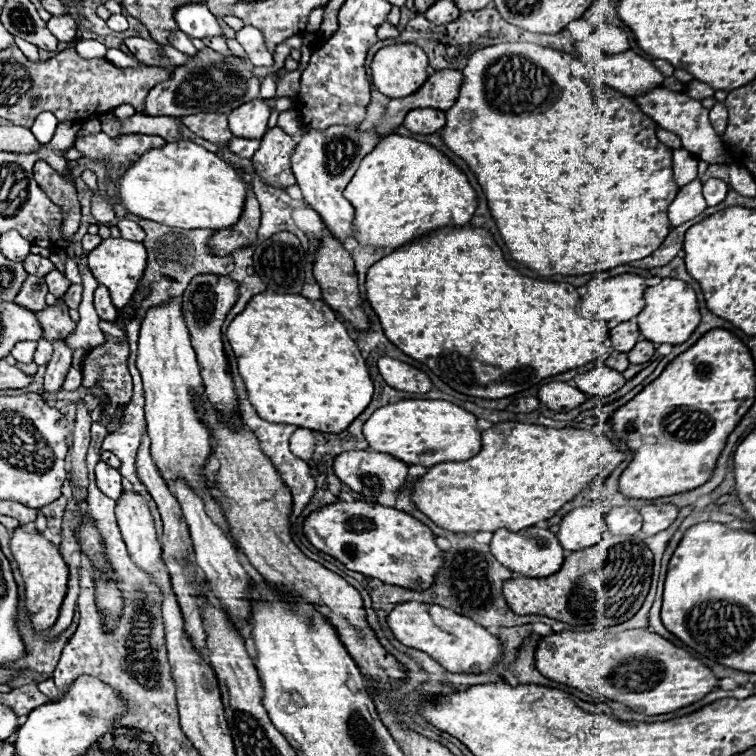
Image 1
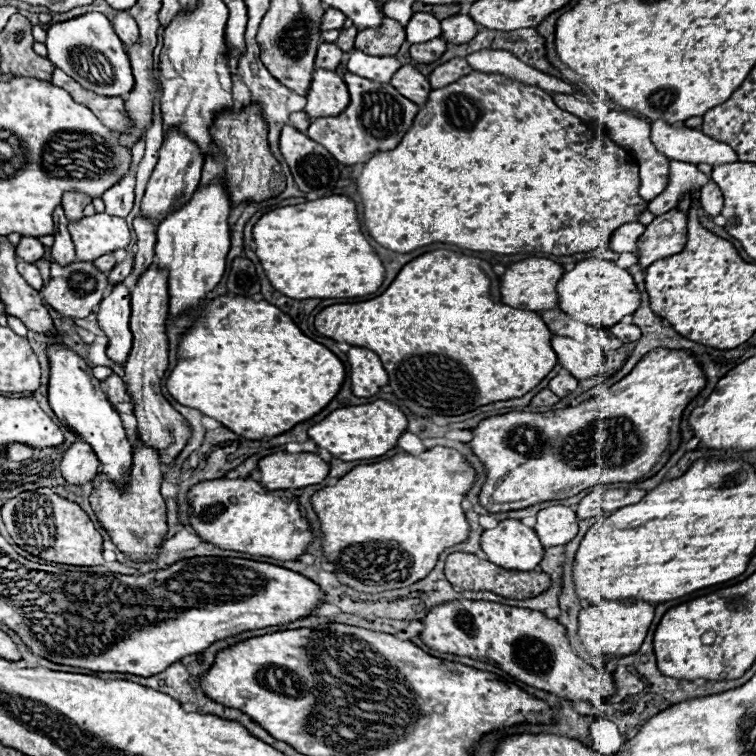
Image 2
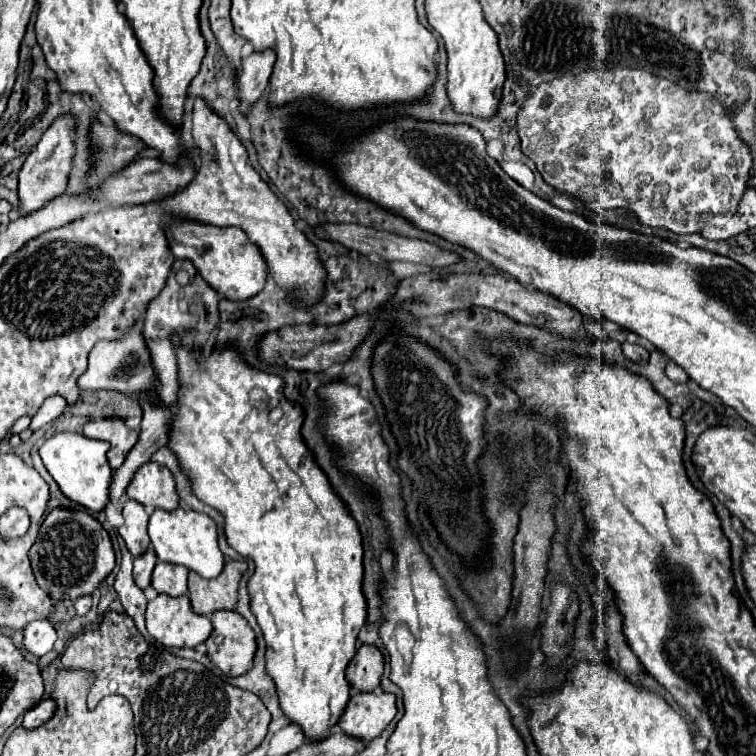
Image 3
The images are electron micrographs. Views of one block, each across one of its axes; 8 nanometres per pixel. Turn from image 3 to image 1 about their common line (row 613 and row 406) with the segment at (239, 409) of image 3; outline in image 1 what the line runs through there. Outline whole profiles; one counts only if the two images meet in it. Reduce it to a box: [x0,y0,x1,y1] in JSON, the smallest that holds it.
[226,292,374,432]

